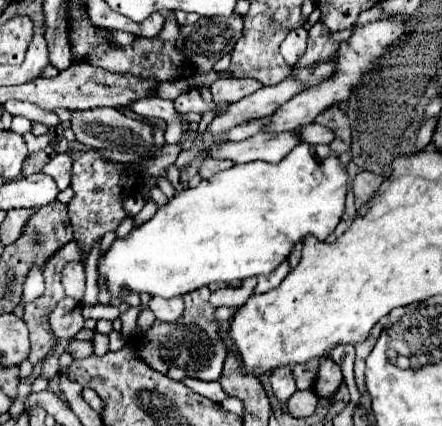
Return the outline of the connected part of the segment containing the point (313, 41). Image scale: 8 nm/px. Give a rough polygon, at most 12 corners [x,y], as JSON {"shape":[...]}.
{"shape":[[322,21],[310,27],[308,49],[296,67],[312,67],[338,51]]}

